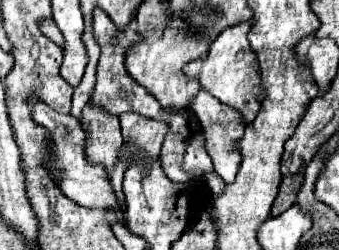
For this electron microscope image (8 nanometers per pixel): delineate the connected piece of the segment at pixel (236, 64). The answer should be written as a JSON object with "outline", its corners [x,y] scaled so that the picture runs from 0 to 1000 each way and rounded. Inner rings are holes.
{"outline":[[[743,84],[673,108],[673,124],[655,124],[655,140],[643,140],[643,156],[619,180],[614,220],[602,236],[578,236],[572,252],[555,252],[543,268],[549,308],[584,316],[584,332],[602,364],[614,364],[625,388],[649,396],[649,412],[708,444],[714,468],[732,476],[732,492],[761,452],[761,404],[767,404],[761,252],[755,252],[749,212],[737,204],[737,172],[726,148],[737,124],[737,100],[743,100]]]}

